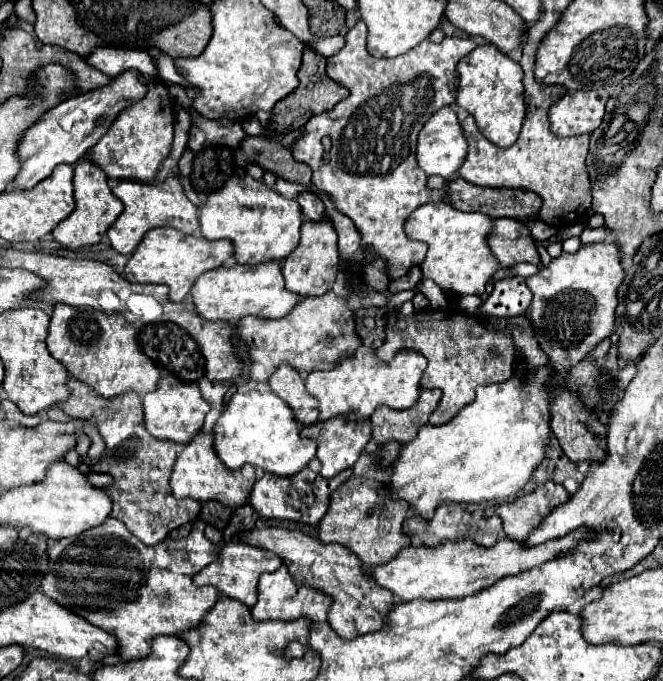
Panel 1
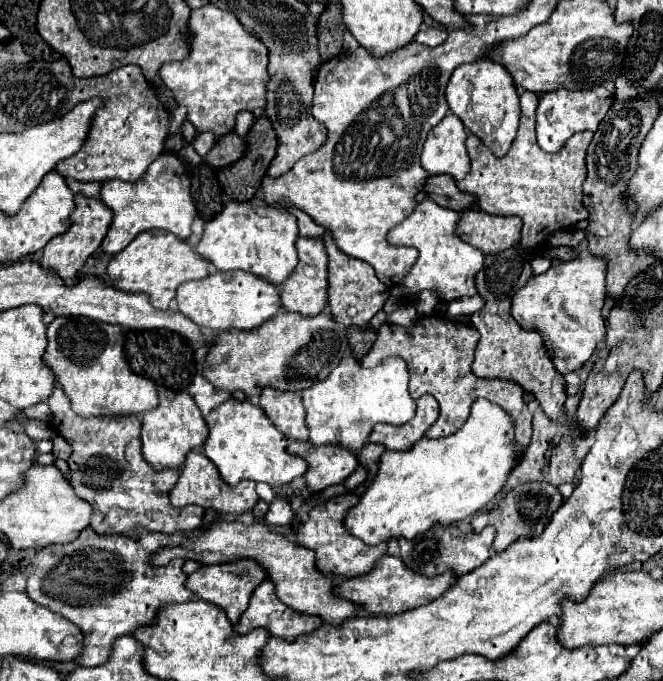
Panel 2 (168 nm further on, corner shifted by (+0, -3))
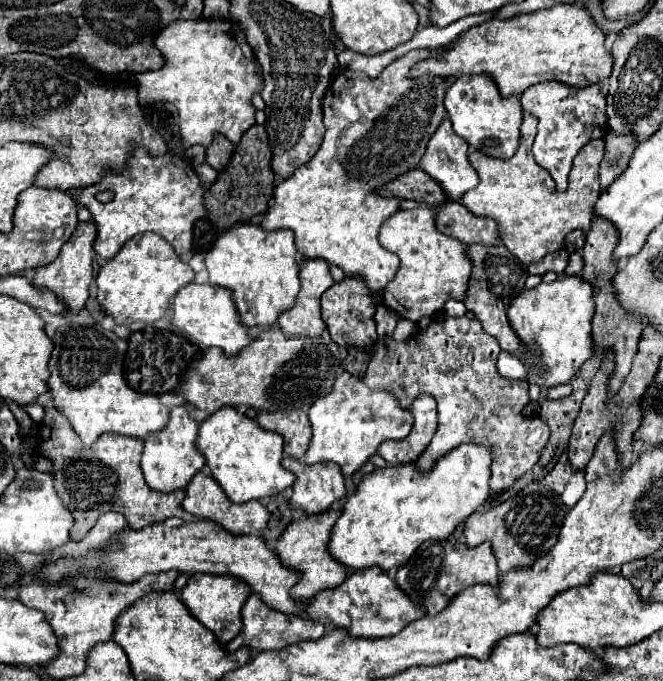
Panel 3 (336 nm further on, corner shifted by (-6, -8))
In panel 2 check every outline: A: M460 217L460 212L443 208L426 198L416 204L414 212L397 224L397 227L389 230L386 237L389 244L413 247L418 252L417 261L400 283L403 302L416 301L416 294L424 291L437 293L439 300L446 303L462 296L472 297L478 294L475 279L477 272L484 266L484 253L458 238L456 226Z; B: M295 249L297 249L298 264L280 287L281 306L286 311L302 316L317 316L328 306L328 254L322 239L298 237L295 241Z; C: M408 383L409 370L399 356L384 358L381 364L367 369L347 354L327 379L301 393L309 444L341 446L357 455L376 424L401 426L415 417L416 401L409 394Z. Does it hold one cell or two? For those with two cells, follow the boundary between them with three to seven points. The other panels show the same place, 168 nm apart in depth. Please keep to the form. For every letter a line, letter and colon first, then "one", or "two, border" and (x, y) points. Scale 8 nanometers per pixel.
A: one
B: one
C: one

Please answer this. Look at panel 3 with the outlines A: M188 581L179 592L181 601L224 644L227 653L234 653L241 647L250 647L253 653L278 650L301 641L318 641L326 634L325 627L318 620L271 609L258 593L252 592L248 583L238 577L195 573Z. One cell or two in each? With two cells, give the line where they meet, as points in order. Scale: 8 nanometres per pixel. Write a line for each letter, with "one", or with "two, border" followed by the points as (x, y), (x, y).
A: two, border (252, 592), (240, 609), (241, 627), (238, 633), (224, 644)

